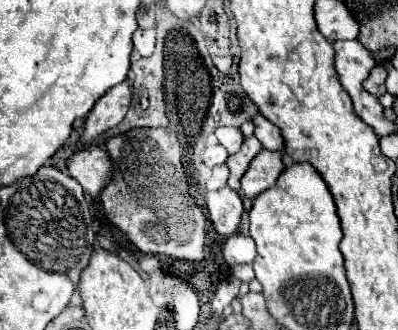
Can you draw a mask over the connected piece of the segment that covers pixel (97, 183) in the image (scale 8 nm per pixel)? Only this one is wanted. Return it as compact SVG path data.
M96 145L90 147L92 149L84 147L82 151L72 155L72 159L68 161L68 173L82 185L88 195L98 197L100 191L110 185L110 179L114 177L114 167L106 149L98 149Z

